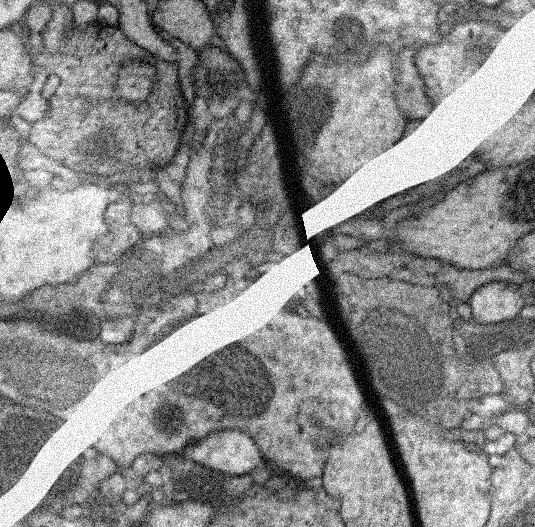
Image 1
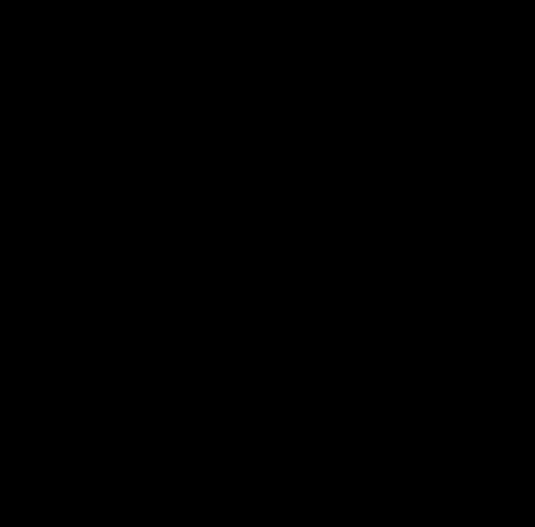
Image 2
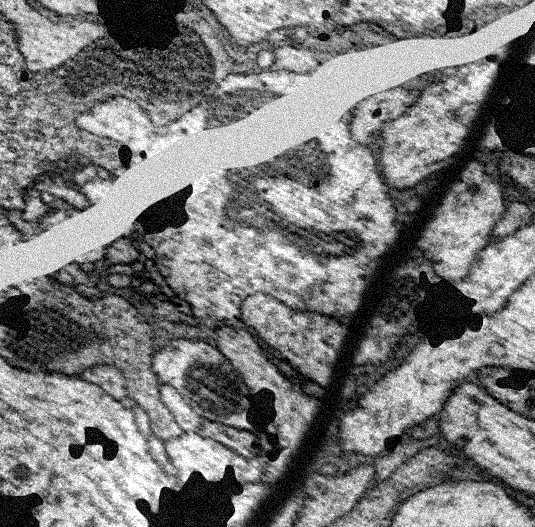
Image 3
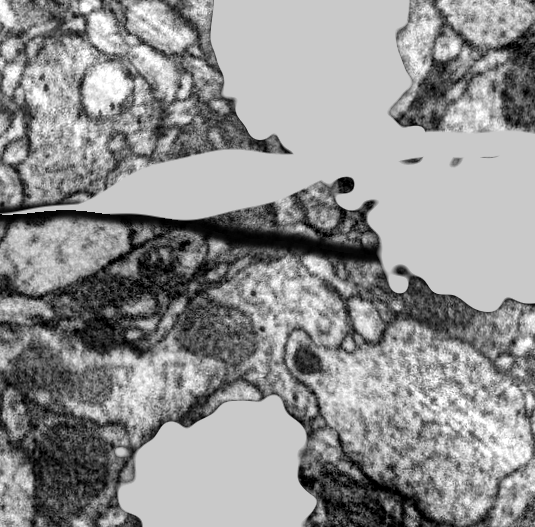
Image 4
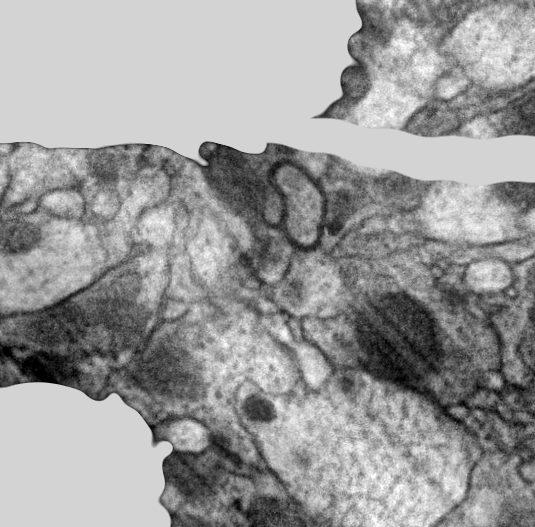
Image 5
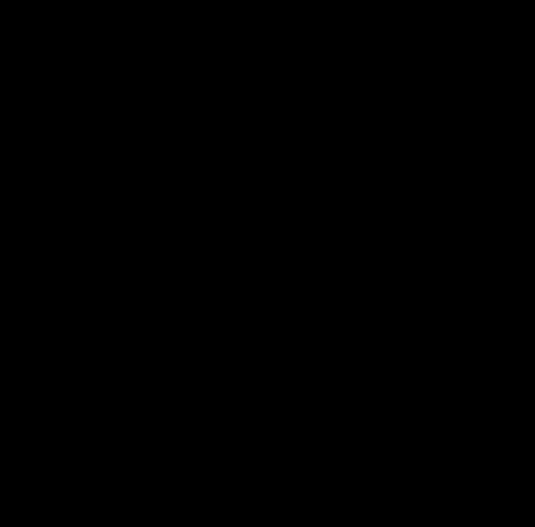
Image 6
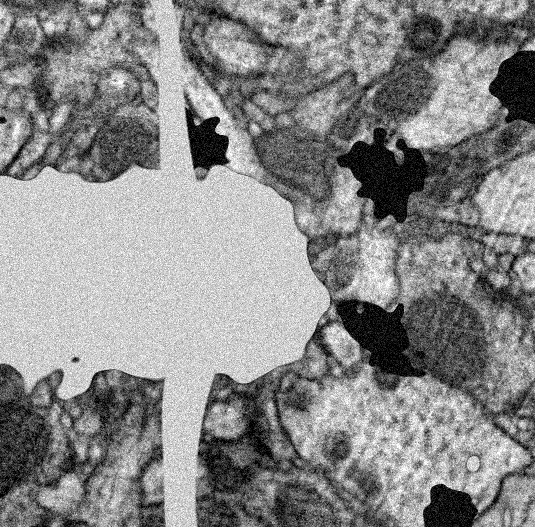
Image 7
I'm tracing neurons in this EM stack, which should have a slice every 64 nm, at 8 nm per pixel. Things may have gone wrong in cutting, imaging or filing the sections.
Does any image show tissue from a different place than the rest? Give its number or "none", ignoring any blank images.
3

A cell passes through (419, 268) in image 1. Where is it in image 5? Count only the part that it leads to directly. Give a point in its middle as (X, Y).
(441, 250)

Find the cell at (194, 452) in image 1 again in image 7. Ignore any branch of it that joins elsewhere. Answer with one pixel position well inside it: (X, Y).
(229, 420)

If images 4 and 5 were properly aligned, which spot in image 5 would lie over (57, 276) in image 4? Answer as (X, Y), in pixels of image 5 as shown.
(17, 305)

